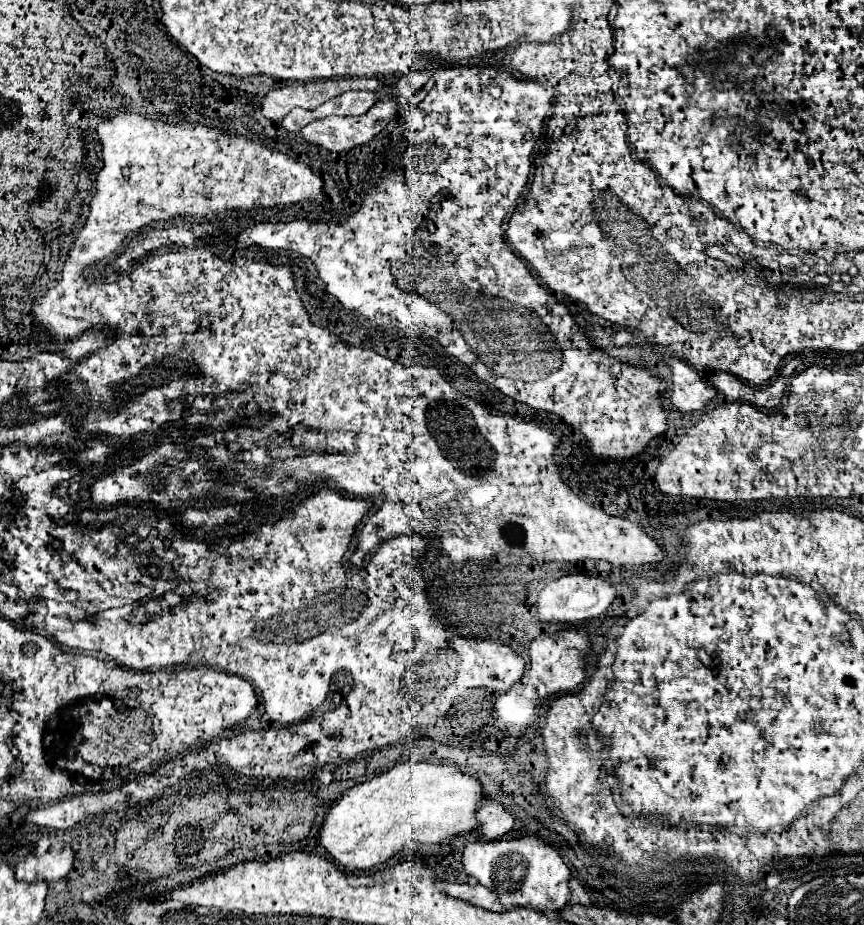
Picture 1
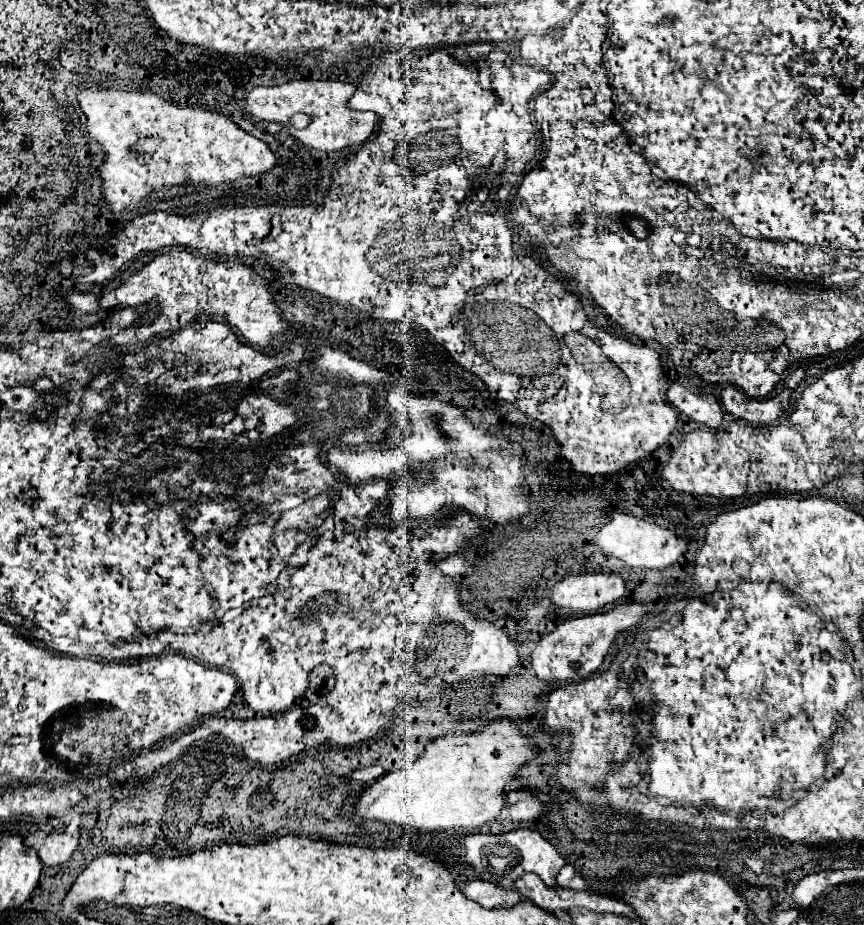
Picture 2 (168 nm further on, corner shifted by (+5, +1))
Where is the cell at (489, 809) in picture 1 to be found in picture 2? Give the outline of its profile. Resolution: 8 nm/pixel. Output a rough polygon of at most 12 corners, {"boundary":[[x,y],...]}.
{"boundary":[[508,791],[512,823],[532,821],[542,803],[528,791]]}

